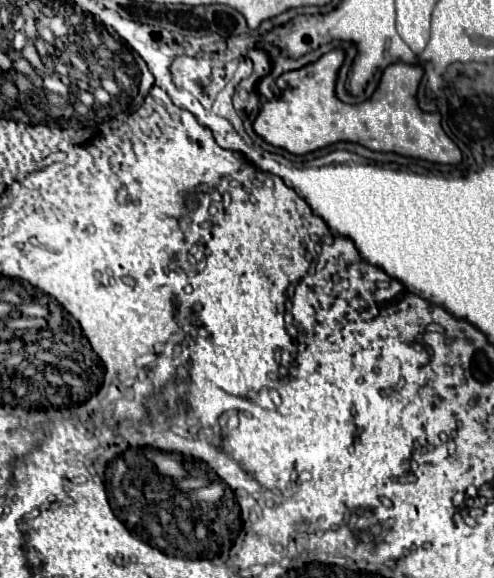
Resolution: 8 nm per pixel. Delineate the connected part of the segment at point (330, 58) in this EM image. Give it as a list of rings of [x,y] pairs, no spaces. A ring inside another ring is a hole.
[[[332,50],[324,56],[320,56],[316,62],[302,66],[298,70],[298,76],[302,76],[302,78],[298,80],[296,86],[284,90],[284,94],[280,98],[274,98],[274,100],[262,104],[260,114],[254,120],[254,132],[262,140],[266,140],[268,144],[284,148],[290,154],[308,154],[308,152],[320,150],[324,146],[330,146],[334,142],[356,142],[356,144],[362,144],[370,150],[391,152],[410,158],[422,158],[422,160],[438,162],[438,164],[457,165],[462,160],[460,148],[446,136],[446,132],[440,126],[440,114],[426,114],[416,104],[414,94],[416,94],[416,88],[418,88],[420,78],[422,78],[420,66],[410,66],[406,63],[395,63],[388,66],[382,72],[382,78],[380,78],[378,88],[372,94],[372,98],[362,102],[362,104],[348,106],[348,104],[342,104],[334,96],[336,72],[338,72],[342,60],[344,60],[344,54],[340,50]]]

